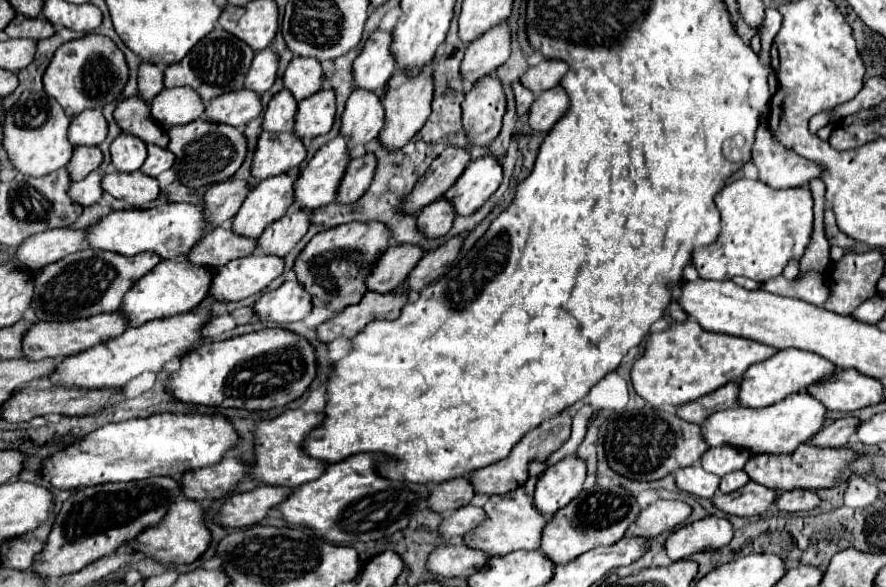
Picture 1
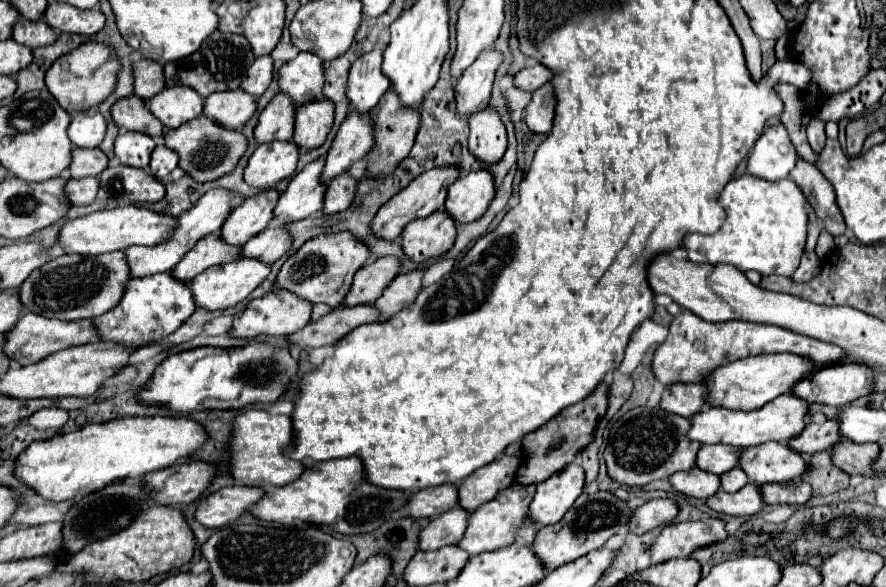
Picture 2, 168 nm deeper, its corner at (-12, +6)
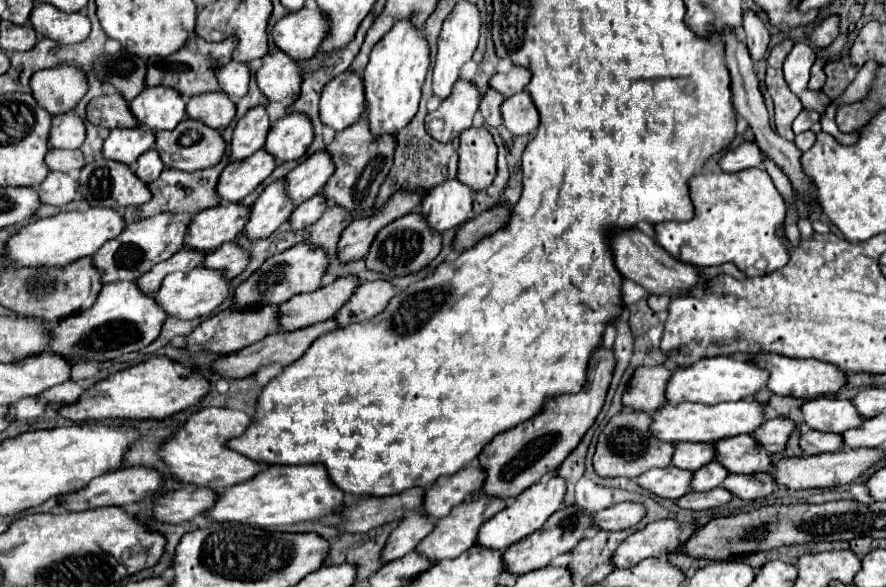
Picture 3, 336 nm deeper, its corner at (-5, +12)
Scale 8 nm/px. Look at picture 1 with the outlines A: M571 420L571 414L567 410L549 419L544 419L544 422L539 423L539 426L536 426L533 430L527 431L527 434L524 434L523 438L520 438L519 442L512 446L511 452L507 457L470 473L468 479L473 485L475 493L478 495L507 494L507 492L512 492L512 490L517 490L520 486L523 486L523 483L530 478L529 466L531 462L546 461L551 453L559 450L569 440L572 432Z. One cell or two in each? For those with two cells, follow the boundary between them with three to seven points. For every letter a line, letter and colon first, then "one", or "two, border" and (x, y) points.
A: one

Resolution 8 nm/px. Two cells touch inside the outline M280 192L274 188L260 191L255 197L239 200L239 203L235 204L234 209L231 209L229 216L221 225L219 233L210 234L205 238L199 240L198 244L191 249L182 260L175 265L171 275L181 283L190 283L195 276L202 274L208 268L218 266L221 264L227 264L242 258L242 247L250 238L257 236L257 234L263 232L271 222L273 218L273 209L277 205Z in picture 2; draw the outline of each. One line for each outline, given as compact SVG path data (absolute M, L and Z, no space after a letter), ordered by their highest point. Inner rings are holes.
M274 188L260 191L255 197L239 200L221 225L219 236L230 246L243 247L250 238L263 232L273 218L280 192Z
M219 233L210 234L199 240L182 260L175 265L171 275L181 283L190 283L195 276L208 268L227 264L242 258L242 247L230 246L221 240Z

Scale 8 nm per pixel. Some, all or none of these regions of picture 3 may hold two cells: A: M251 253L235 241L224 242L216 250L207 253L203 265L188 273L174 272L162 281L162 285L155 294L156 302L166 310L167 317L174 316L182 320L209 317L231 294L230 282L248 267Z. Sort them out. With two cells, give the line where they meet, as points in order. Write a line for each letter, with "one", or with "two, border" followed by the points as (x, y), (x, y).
A: two, border (202, 265), (221, 268), (231, 278)

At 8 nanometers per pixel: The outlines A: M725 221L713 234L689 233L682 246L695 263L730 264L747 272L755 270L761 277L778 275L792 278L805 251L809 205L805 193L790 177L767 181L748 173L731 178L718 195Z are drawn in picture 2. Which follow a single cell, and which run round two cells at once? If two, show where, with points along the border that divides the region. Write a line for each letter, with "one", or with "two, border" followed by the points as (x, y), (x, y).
A: one

